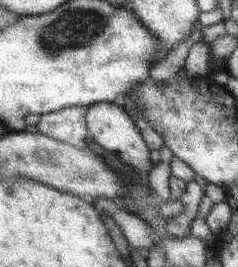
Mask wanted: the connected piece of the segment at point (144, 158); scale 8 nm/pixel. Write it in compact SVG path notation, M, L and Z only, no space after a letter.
M102 102L90 105L87 107L86 122L89 136L99 145L116 154L122 162L129 164L142 173L152 170L154 165L150 160L150 148L143 139L140 129L123 110L119 102Z

